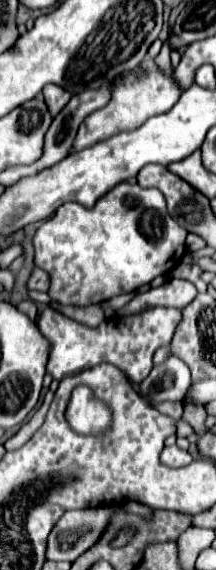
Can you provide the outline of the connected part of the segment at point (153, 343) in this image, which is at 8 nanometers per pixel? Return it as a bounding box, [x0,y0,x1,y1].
[38,306,180,382]

